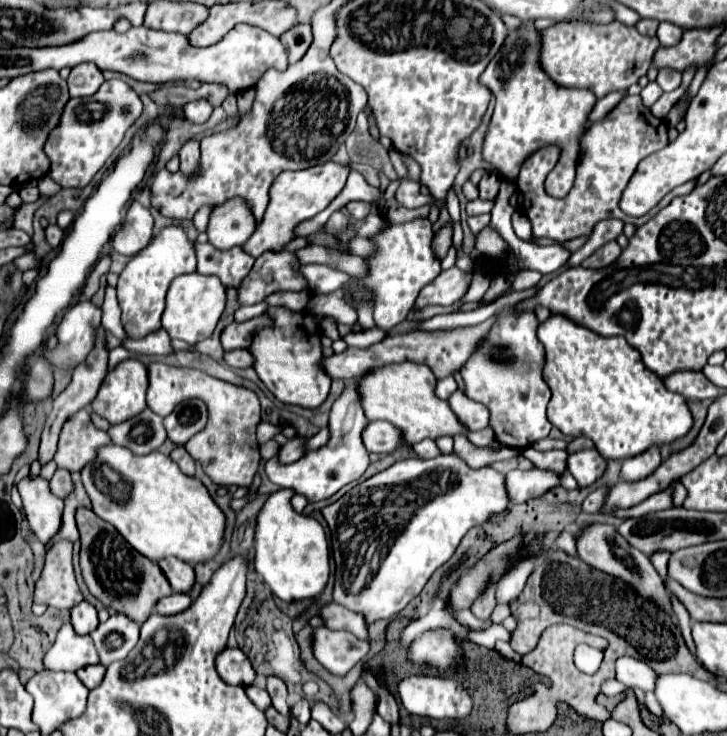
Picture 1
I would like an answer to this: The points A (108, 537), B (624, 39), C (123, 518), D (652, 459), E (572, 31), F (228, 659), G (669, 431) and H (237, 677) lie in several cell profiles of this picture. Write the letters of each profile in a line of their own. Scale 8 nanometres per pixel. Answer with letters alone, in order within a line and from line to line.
A
B E
C
D
F H
G

